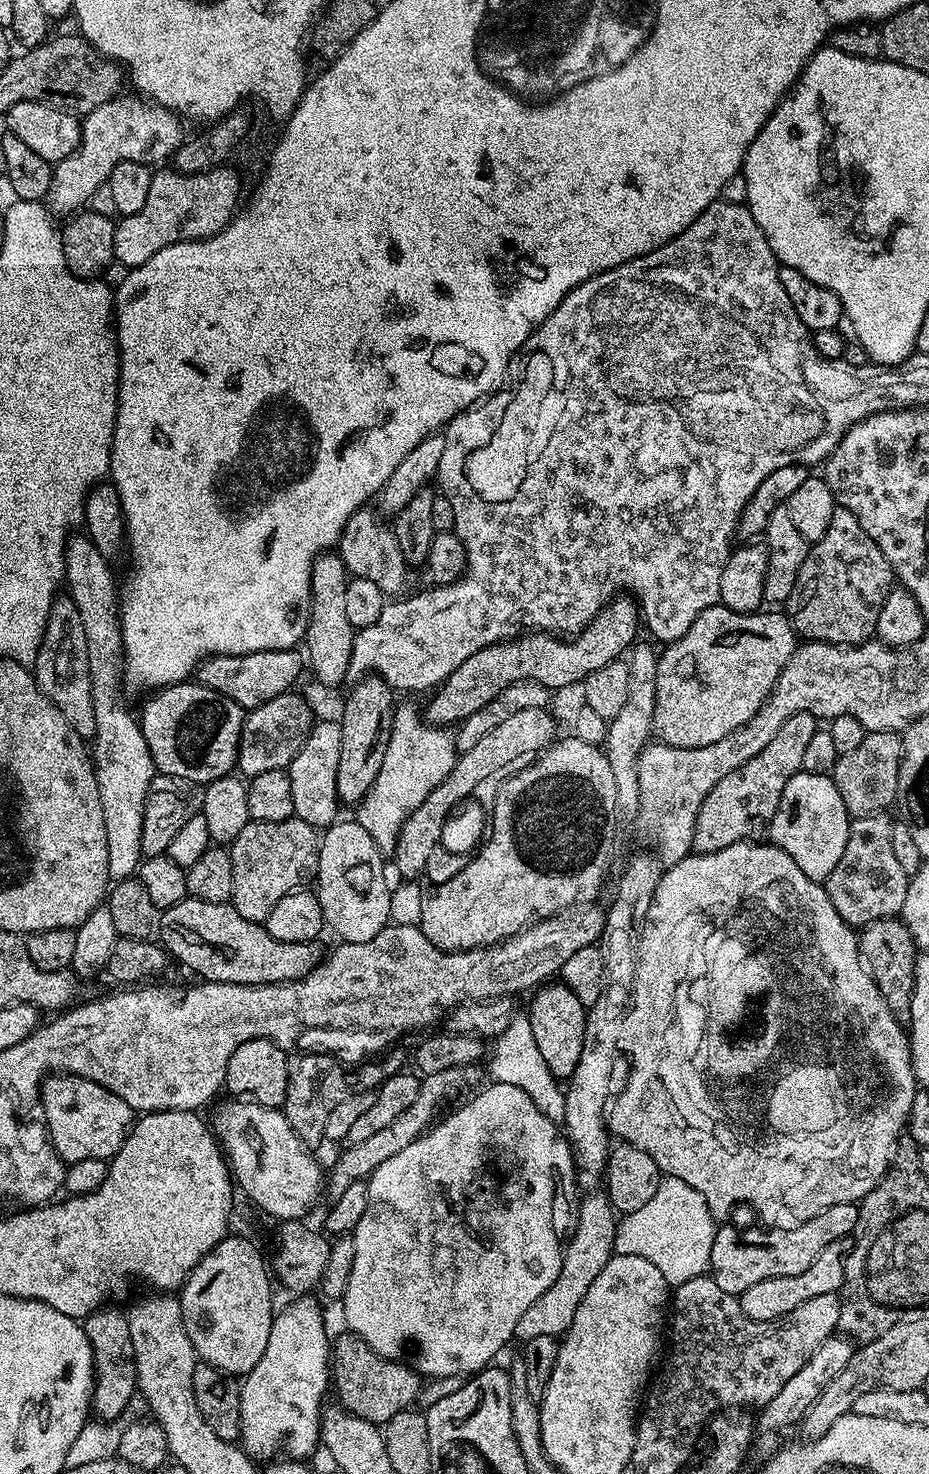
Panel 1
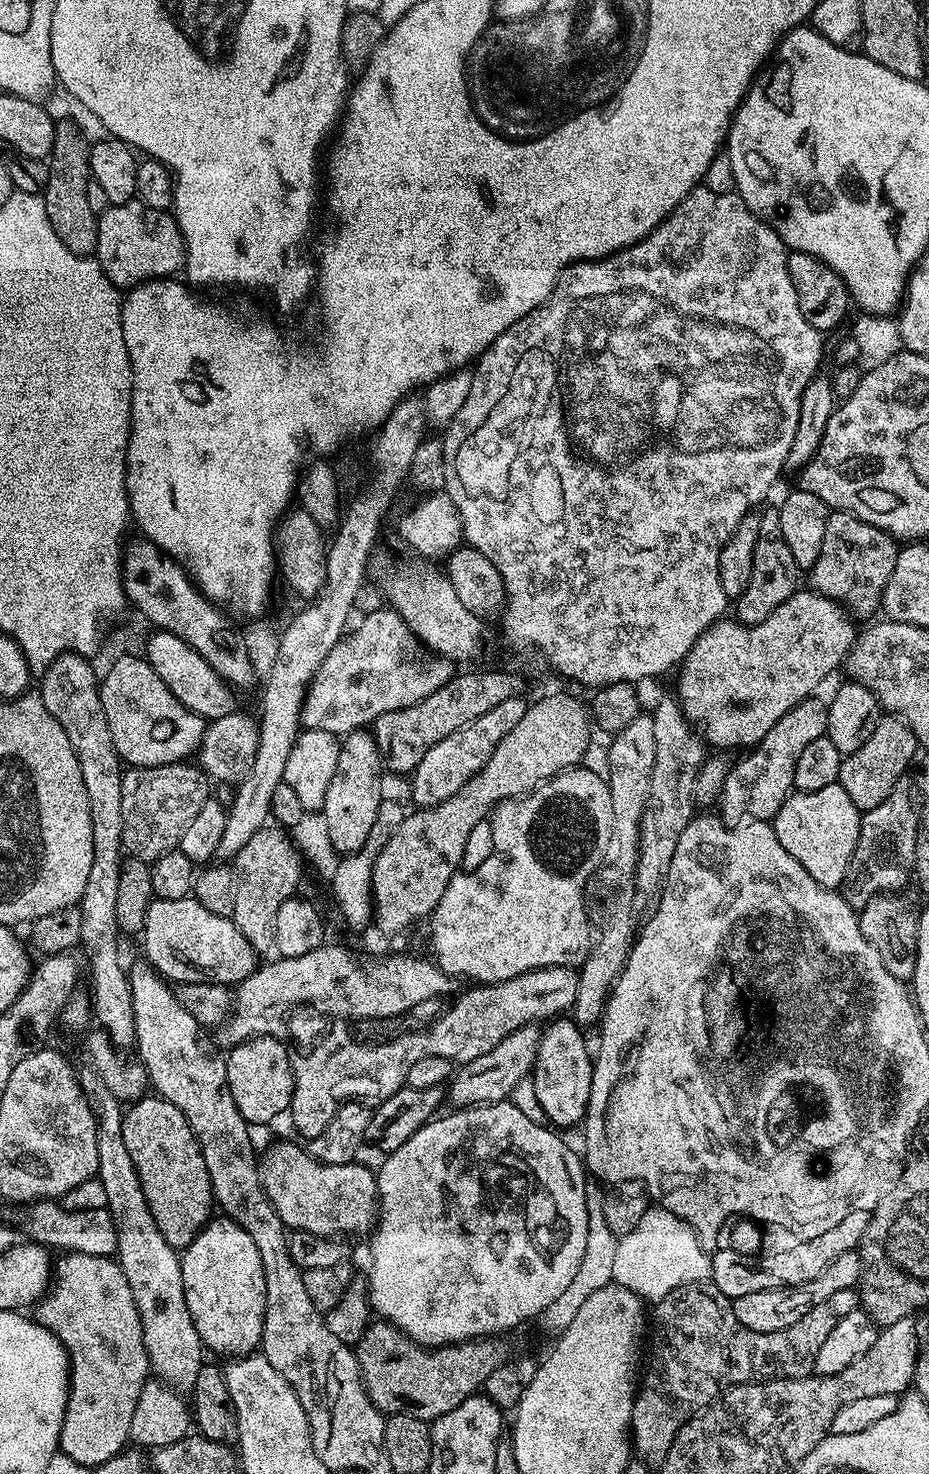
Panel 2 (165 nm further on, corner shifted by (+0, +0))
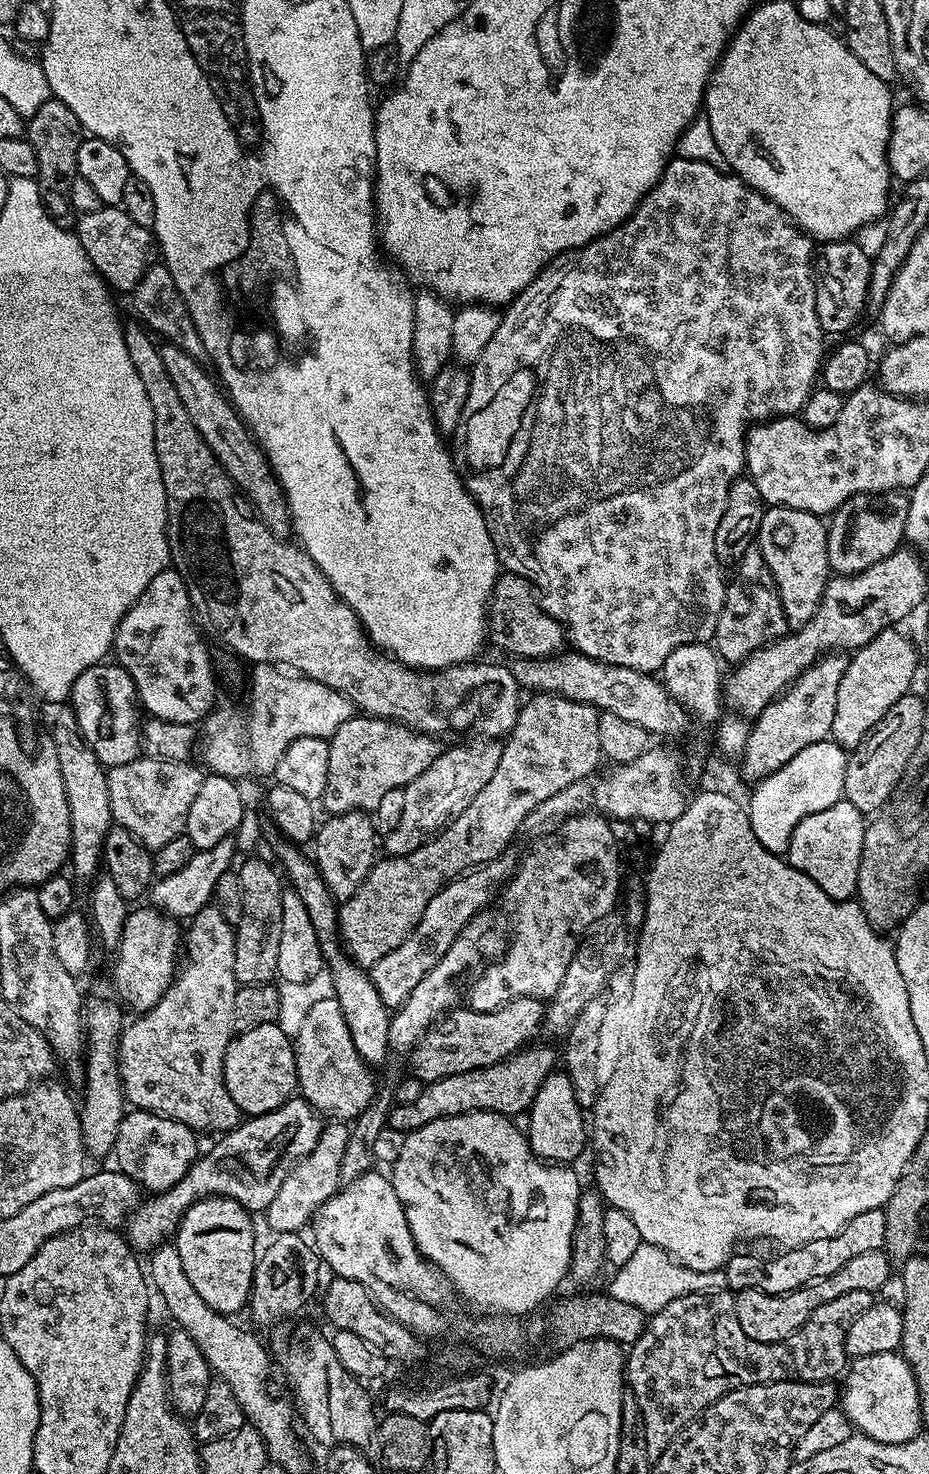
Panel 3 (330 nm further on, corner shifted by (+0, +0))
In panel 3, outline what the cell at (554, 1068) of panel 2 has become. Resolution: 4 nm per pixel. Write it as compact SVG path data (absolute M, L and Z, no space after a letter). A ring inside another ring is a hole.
M557 1070L548 1075L546 1082L528 1112L530 1130L526 1134L532 1153L545 1162L576 1162L589 1143L590 1136L586 1131L586 1112L580 1107L574 1086L567 1071Z

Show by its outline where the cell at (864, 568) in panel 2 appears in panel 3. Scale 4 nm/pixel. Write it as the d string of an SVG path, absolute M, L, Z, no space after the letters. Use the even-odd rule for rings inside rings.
M863 492L831 513L828 526L828 566L833 573L853 576L894 554L905 543L908 492Z

